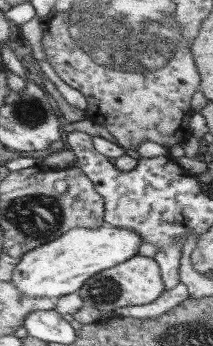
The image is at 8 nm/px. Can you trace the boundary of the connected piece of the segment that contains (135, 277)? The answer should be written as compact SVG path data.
M136 255L111 269L105 269L89 278L78 292L87 308L95 308L101 313L115 314L119 307L129 305L148 305L156 301L167 289L161 273L160 263L152 257Z

